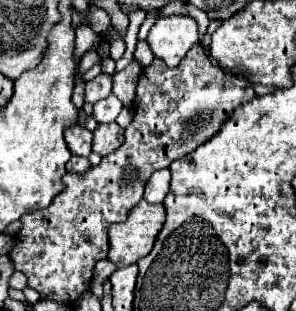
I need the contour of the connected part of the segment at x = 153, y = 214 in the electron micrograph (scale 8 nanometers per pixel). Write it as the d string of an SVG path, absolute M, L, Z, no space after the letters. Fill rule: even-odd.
M145 199L131 209L127 221L115 223L109 229L107 259L117 267L127 267L145 257L155 243L157 233L165 221L163 205L147 203Z

